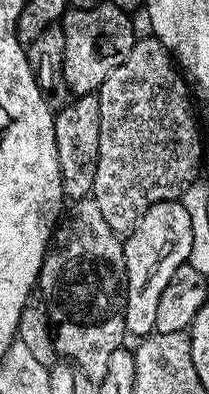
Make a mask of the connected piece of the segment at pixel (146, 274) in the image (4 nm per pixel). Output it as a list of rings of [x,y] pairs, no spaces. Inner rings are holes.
[[[177,200],[177,201],[174,201],[174,202],[159,202],[159,203],[158,203],[158,204],[154,204],[154,208],[150,208],[150,209],[149,209],[149,210],[148,210],[148,211],[146,211],[146,212],[145,212],[145,213],[144,213],[144,215],[143,215],[143,216],[142,216],[142,217],[141,217],[141,218],[140,218],[140,220],[139,220],[139,222],[137,222],[137,223],[136,223],[136,227],[134,227],[134,228],[133,228],[133,230],[132,230],[132,231],[131,231],[131,232],[130,232],[130,233],[129,233],[129,234],[128,234],[128,235],[127,235],[127,237],[125,237],[125,238],[124,238],[124,239],[123,239],[123,244],[124,244],[124,259],[125,259],[125,260],[126,260],[126,268],[127,268],[127,269],[128,269],[128,280],[127,280],[127,283],[126,283],[126,306],[127,306],[127,309],[128,309],[128,310],[129,310],[129,311],[130,311],[130,318],[131,318],[131,321],[132,321],[132,318],[133,318],[133,320],[134,320],[134,321],[136,321],[136,322],[148,322],[148,323],[151,323],[151,322],[152,322],[152,321],[153,321],[153,319],[155,319],[155,316],[156,316],[156,307],[155,307],[155,304],[156,304],[156,300],[157,300],[157,298],[159,298],[159,297],[160,297],[160,294],[161,294],[161,292],[163,292],[163,291],[164,291],[164,289],[165,289],[165,288],[166,288],[166,284],[167,284],[167,283],[168,283],[168,279],[169,279],[169,278],[172,278],[172,277],[174,277],[174,275],[175,275],[175,274],[176,274],[176,270],[177,270],[177,268],[179,268],[179,266],[182,266],[182,265],[185,265],[185,263],[187,263],[187,260],[188,260],[188,257],[189,257],[189,256],[190,256],[190,244],[191,244],[191,243],[192,243],[192,229],[191,229],[191,228],[190,228],[190,215],[189,215],[189,214],[188,214],[188,213],[187,213],[187,212],[186,212],[186,208],[185,208],[185,207],[184,207],[184,204],[183,204],[183,201],[180,201],[180,200]],[[163,258],[164,258],[164,275],[163,275],[163,276],[162,276],[162,275],[160,275],[160,274],[156,274],[156,275],[154,275],[154,276],[153,276],[153,278],[152,278],[152,273],[154,273],[154,272],[155,272],[155,270],[156,270],[156,269],[158,269],[158,268],[159,268],[159,266],[160,266],[160,261],[162,261],[162,260],[163,260]],[[151,278],[152,278],[152,282],[153,282],[153,286],[148,286],[148,281],[150,281],[150,280],[151,280]]]

